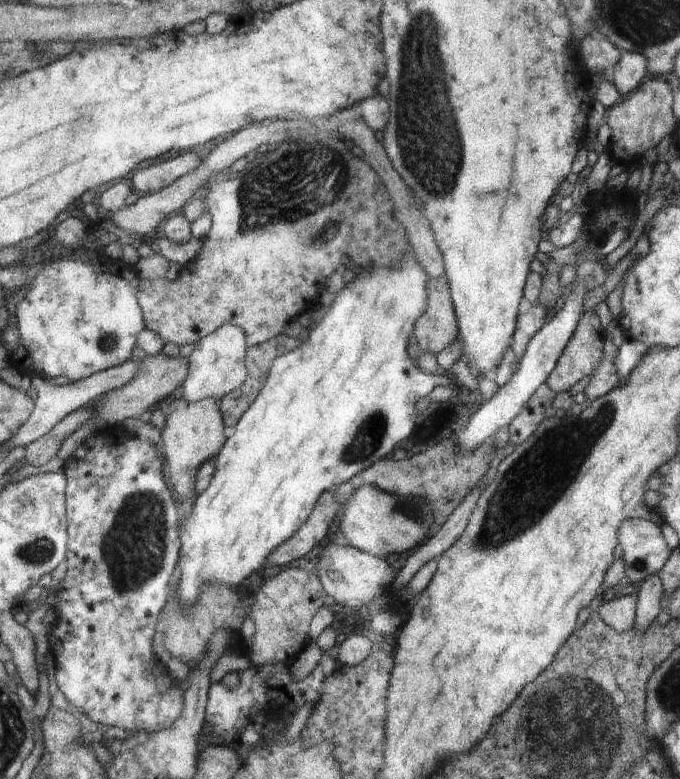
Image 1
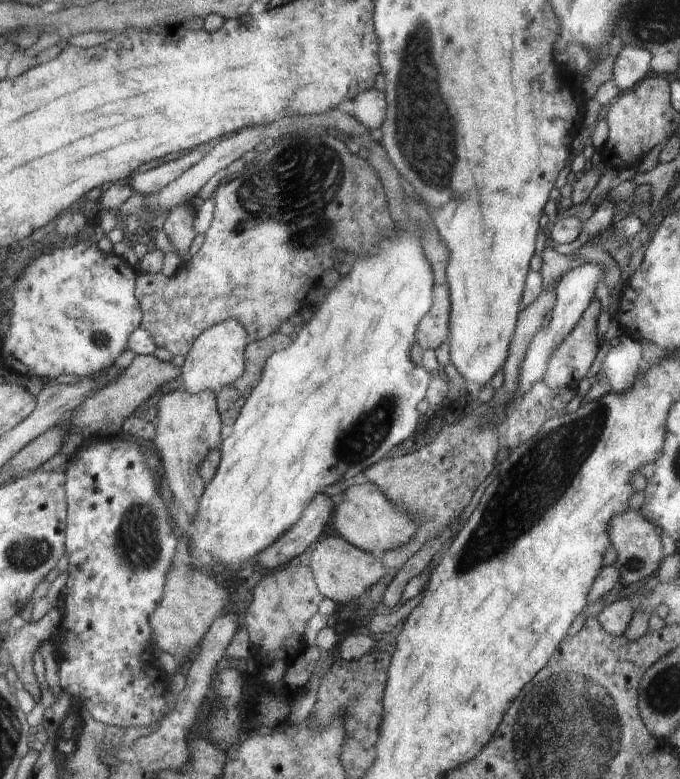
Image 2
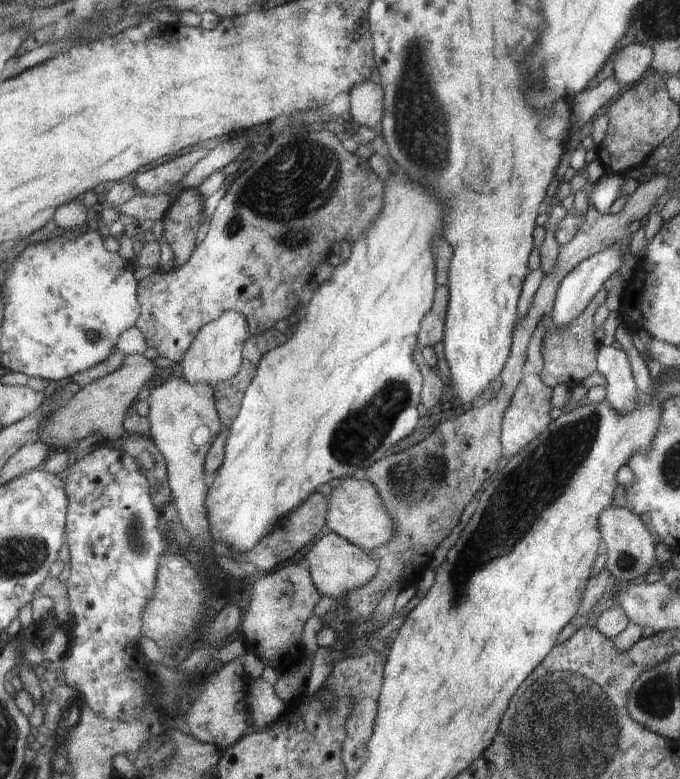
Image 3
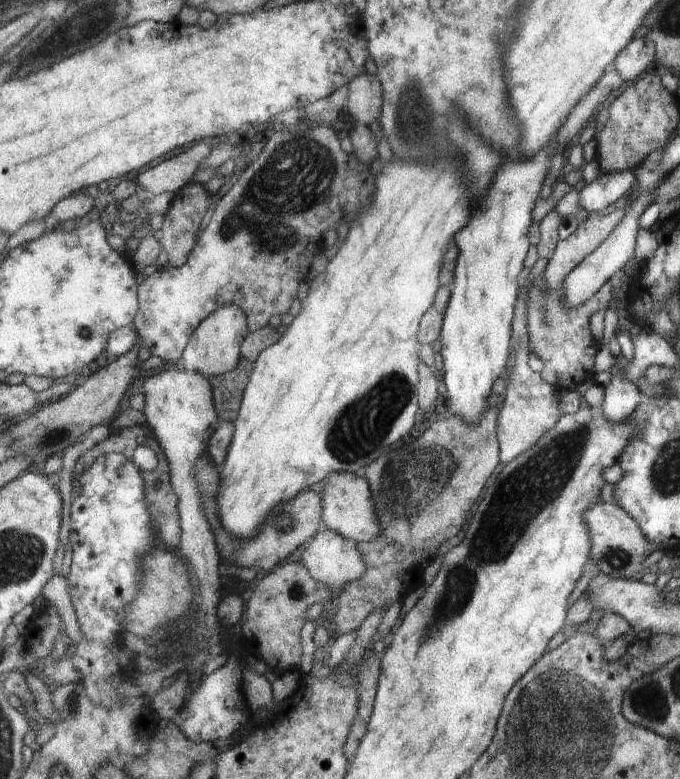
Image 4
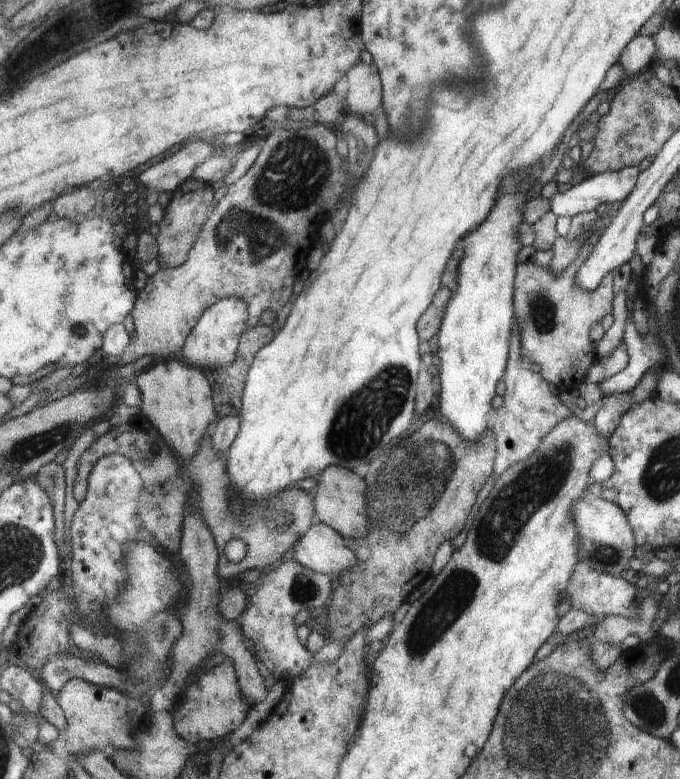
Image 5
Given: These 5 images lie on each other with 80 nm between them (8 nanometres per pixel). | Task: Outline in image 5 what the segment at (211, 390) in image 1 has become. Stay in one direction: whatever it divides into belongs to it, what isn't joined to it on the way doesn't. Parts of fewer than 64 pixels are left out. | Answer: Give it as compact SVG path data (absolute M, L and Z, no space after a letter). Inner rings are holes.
M244 298L220 299L199 318L192 332L186 337L180 357L190 365L203 368L209 374L222 367L228 367L234 362L240 335L248 328L248 318L248 304Z

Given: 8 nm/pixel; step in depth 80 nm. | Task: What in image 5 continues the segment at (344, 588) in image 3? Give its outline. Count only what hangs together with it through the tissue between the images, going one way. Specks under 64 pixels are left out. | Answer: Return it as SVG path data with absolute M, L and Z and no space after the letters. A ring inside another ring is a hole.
M322 522L314 523L312 528L305 532L294 548L294 560L314 572L331 576L334 580L342 573L348 572L357 565L357 555L349 547L349 538Z

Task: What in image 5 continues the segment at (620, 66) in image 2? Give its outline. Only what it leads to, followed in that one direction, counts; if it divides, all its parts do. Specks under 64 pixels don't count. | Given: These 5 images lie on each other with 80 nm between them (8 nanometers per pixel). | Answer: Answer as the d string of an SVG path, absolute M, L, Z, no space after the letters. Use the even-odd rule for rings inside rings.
M648 35L636 36L622 51L618 63L631 78L648 67L656 53L655 42Z

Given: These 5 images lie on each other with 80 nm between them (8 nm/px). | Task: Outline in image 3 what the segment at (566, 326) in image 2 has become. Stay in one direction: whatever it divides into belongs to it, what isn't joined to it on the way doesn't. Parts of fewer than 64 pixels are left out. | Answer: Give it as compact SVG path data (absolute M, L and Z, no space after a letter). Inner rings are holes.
M619 245L593 254L582 259L563 279L557 290L553 309L550 312L551 324L554 329L563 329L592 302L594 295L602 289L604 282L616 272L622 264L622 255Z

